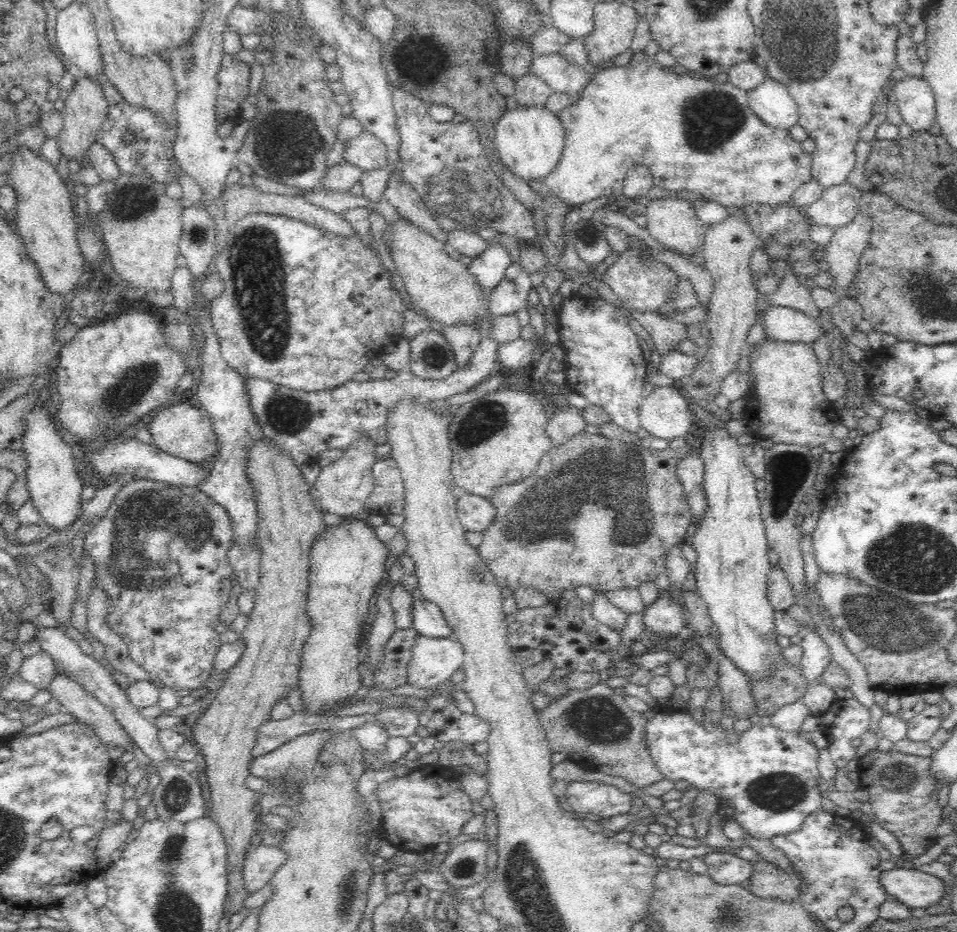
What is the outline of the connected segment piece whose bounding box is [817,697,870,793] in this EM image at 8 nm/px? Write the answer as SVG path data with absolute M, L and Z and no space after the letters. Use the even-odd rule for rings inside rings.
M854 697L851 699L837 699L830 709L826 712L822 712L817 718L818 723L821 725L821 730L826 728L826 735L832 738L832 742L827 747L830 758L836 767L836 775L834 781L831 783L832 789L838 790L838 792L851 791L855 792L856 789L860 790L860 786L856 787L852 780L848 777L848 771L854 767L857 761L856 748L852 746L852 741L856 738L860 738L865 734L865 731L869 729L870 714L862 704L858 703Z

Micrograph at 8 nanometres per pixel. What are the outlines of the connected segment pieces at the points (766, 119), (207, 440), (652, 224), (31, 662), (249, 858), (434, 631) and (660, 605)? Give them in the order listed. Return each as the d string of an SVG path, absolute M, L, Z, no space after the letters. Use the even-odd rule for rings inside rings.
M767 77L747 95L749 107L764 124L786 130L797 124L798 107L784 83Z
M188 401L160 408L146 420L154 445L162 452L192 463L207 465L216 456L216 435L208 413Z
M660 198L659 200L645 200L645 205L646 212L643 215L647 221L646 230L652 237L668 250L674 250L678 254L698 255L704 245L707 230L696 215L696 210L690 201L684 198Z
M41 650L32 657L24 658L17 674L20 679L28 682L38 691L46 690L55 676L53 658Z
M262 844L250 851L247 849L243 870L247 894L254 894L268 885L272 880L272 874L276 874L276 870L286 862L286 858L286 852L272 845Z
M424 599L412 602L412 615L414 615L414 630L421 635L432 638L451 638L452 627L438 605Z
M666 593L644 609L643 623L653 635L680 635L687 621L683 606Z

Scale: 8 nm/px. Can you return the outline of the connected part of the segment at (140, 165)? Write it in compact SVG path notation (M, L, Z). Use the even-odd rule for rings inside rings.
M109 80L102 82L102 90L108 103L108 114L104 124L102 124L102 132L98 142L102 143L112 153L121 174L147 176L164 185L178 180L180 168L178 165L174 165L175 158L173 155L177 123L168 125L166 121L156 117L150 109L126 103L124 97ZM128 131L134 132L137 137L137 142L132 146L126 146L121 141L123 134Z

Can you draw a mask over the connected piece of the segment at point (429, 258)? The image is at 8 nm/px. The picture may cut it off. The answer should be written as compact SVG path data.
M398 218L385 231L390 234L391 256L411 302L425 312L431 322L447 327L456 323L478 323L487 317L489 297L472 277L470 268L450 258L444 246L428 232L420 230L408 219Z

